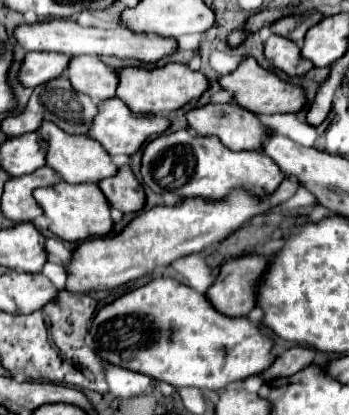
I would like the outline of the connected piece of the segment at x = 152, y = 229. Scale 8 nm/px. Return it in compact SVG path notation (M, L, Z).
M286 179L276 193L262 197L260 201L254 195L242 195L236 191L222 203L210 203L206 199L186 199L180 207L154 207L150 211L140 211L134 221L114 237L98 237L84 241L72 255L72 263L68 267L68 291L98 291L112 289L118 285L126 285L144 275L150 275L156 267L166 267L174 259L200 253L202 249L222 241L232 229L238 229L252 217L268 211L274 205L284 203L296 191L298 183Z

